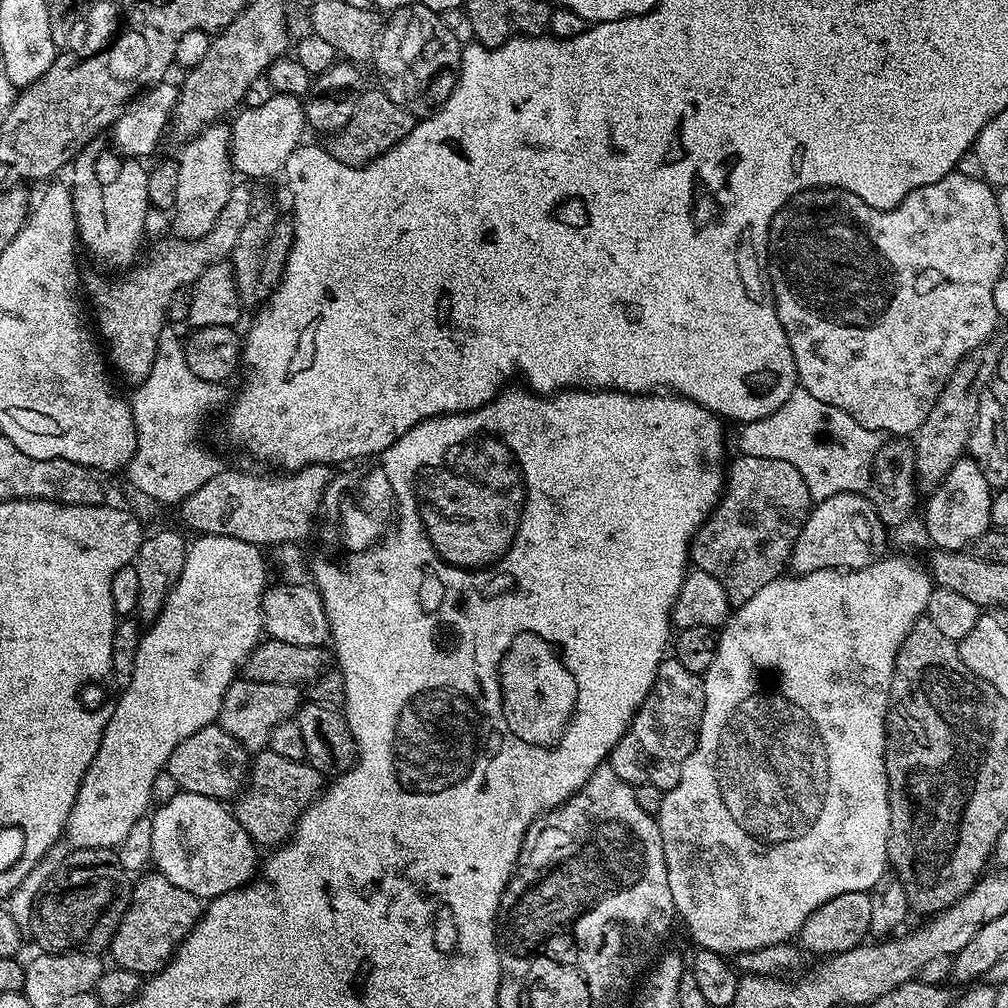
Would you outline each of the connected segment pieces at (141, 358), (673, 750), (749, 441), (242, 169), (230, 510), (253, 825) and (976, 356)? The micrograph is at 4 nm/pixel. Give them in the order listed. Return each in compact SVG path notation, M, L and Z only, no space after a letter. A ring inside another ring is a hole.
M233 187L218 222L202 239L160 238L153 243L156 245L149 250L148 257L146 252L143 259L132 264L123 274L114 275L113 280L104 276L83 277L82 288L86 296L88 291L96 307L96 320L100 323L99 339L102 344L104 339L107 359L111 367L115 371L117 368L126 379L141 382L150 374L158 354L159 335L168 320L168 307L173 296L183 289L180 287L195 284L206 266L214 266L231 257L238 234L242 234L242 226L246 226L248 217L254 211L251 194L240 187Z
M675 658L661 660L650 694L644 700L639 712L632 720L631 726L626 730L626 734L616 743L612 751L610 766L614 770L614 774L618 774L618 778L622 778L622 782L633 786L639 784L656 786L663 790L678 786L682 766L686 762L686 758L690 758L696 745L703 713L704 681L701 673L686 670L686 666L682 666L682 662L678 662Z
M797 390L770 414L761 420L755 420L753 424L743 425L740 431L740 449L745 456L761 456L762 458L778 458L790 462L802 474L806 486L810 490L813 501L825 500L839 492L863 493L871 482L872 463L879 452L879 448L886 441L885 433L875 432L850 418L842 410L830 406L826 402L818 402L814 394L803 390Z
M274 94L266 106L241 111L236 121L231 121L232 167L241 177L264 180L267 176L280 176L290 154L302 143L300 135L306 132L306 104L299 96Z
M326 464L298 468L287 474L280 474L277 480L263 480L250 472L223 470L179 503L180 520L190 531L200 536L233 536L257 546L304 542L312 532L312 523L321 515L324 492L333 475L333 469Z
M271 750L255 753L250 760L248 779L234 804L236 821L257 846L275 849L285 843L304 811L325 787L325 777L304 760L282 758Z
M993 338L967 352L960 359L960 365L954 370L954 374L950 374L934 406L930 406L926 422L922 422L922 426L914 434L916 479L921 489L937 488L942 478L946 478L950 466L954 466L954 462L958 462L965 455L978 414L979 398L984 392L989 391L991 384L988 383L997 379L1005 346L1005 341Z

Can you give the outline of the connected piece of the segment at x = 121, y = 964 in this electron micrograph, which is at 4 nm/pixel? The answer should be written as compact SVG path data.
M155 870L149 872L149 876L131 885L128 909L110 945L111 963L117 968L134 970L141 978L160 971L171 960L177 944L194 930L202 911L200 897L190 894L190 890L182 890L182 886L174 886L170 878Z

